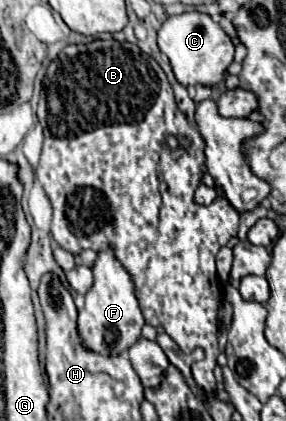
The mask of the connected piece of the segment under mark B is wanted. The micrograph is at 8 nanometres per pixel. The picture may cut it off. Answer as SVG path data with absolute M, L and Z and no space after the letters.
M99 39L99 41L91 41L87 45L83 45L83 43L67 45L47 67L47 73L43 77L43 91L41 91L41 99L39 99L39 107L37 107L37 117L39 117L39 123L43 127L45 141L43 141L43 153L41 153L39 165L35 169L35 177L41 183L41 187L45 189L47 197L51 199L51 205L53 205L53 223L51 223L53 239L73 255L79 255L83 249L93 249L97 253L107 251L109 243L111 243L117 261L131 275L137 301L143 303L145 323L153 325L153 327L163 325L167 335L179 345L179 349L183 353L191 353L195 347L201 347L205 351L205 359L195 361L191 369L193 369L193 377L195 377L197 385L203 387L207 393L213 393L215 391L213 369L217 365L217 355L219 355L219 349L217 349L217 331L219 331L217 329L217 311L219 311L219 305L223 299L221 283L219 283L219 277L215 271L215 255L233 235L237 235L239 213L229 203L213 203L209 207L203 207L203 205L197 205L193 201L193 193L199 187L201 177L207 173L205 141L195 127L189 127L185 115L177 109L173 89L171 89L163 69L159 67L159 63L151 55L143 53L133 43L119 43L115 39L107 39L107 41Z

